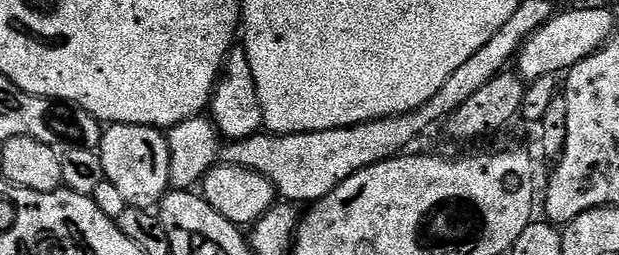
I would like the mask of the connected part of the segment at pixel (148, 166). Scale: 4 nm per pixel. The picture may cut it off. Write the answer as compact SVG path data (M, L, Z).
M112 124L103 131L102 140L96 151L100 158L100 166L104 166L105 180L114 183L116 191L124 197L124 202L129 207L147 210L157 209L162 197L171 190L170 155L168 154L165 131L139 124Z

